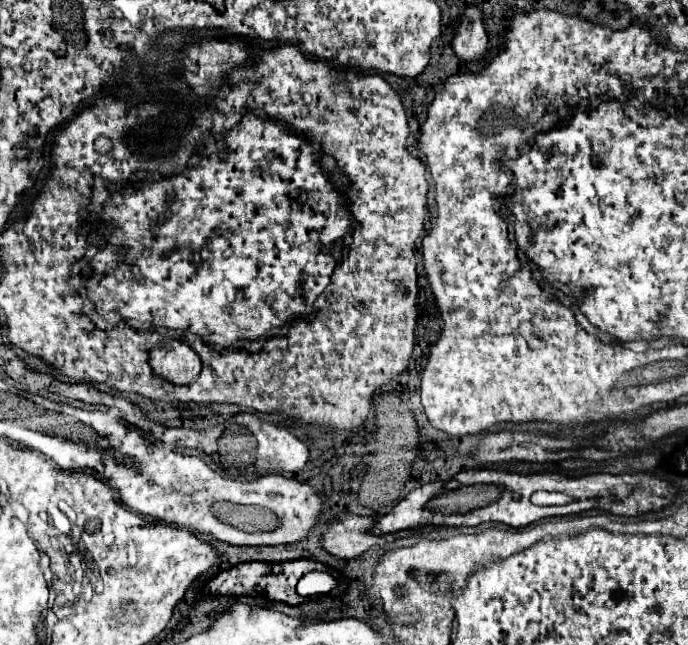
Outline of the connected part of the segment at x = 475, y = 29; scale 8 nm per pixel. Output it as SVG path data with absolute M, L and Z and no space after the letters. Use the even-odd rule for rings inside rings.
M471 6L461 18L457 36L453 38L453 50L459 60L475 62L485 54L488 46L488 35L483 28L481 12Z

